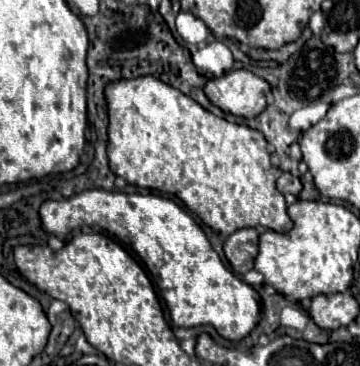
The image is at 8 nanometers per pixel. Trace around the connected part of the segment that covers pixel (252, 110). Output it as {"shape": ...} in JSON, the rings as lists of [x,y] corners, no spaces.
{"shape":[[[247,69],[229,71],[229,73],[221,75],[219,79],[217,77],[215,79],[209,79],[207,85],[205,85],[205,95],[207,95],[207,99],[215,107],[219,107],[225,113],[231,113],[231,115],[237,115],[237,117],[245,117],[245,119],[253,119],[253,117],[257,117],[265,109],[265,105],[267,105],[265,95],[269,91],[271,91],[271,85],[265,79],[253,75]]]}

